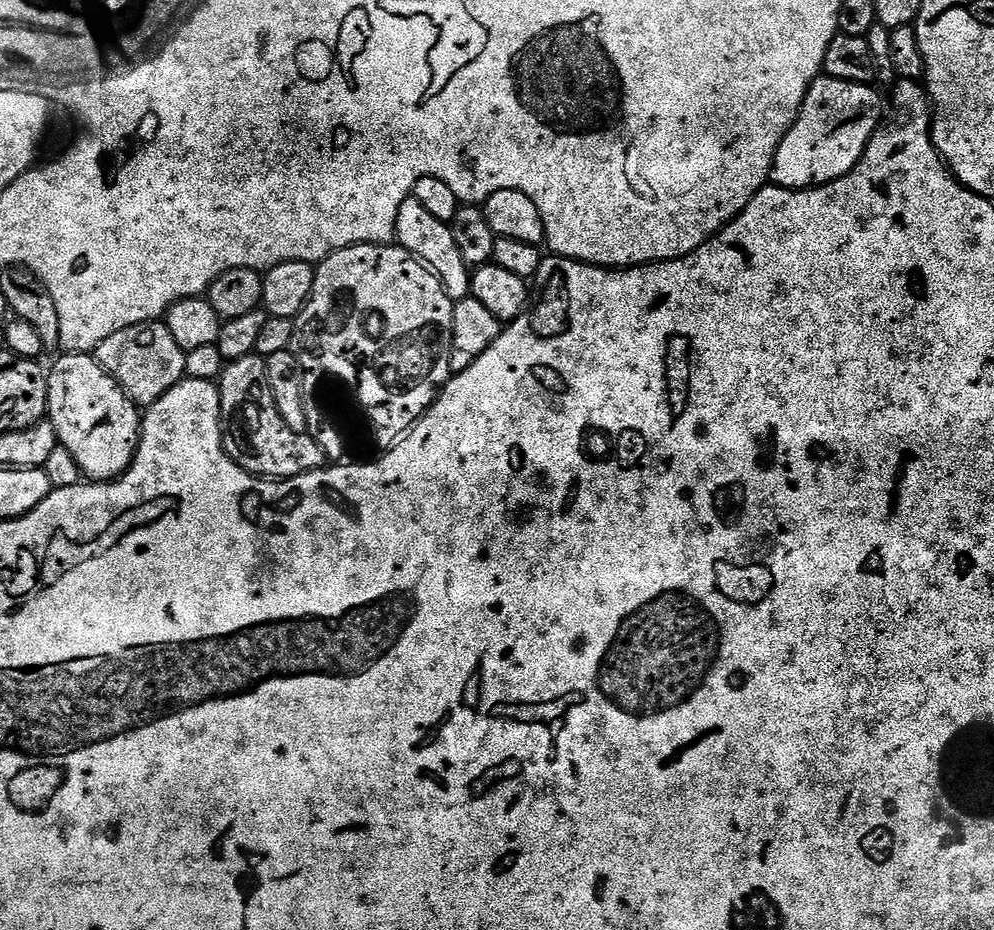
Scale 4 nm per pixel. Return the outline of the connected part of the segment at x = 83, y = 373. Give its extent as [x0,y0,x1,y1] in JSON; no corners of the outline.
[48,354,142,482]

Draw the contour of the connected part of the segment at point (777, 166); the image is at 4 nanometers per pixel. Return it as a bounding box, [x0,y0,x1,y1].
[771,74,886,188]

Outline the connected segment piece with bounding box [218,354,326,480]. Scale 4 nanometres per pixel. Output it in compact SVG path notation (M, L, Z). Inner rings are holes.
M255 354L238 358L223 365L224 373L218 379L220 390L220 423L224 429L224 449L226 454L238 466L242 466L251 476L289 480L307 472L317 472L325 467L326 452L307 431L295 432L289 421L279 412L271 384L267 380L265 357Z

